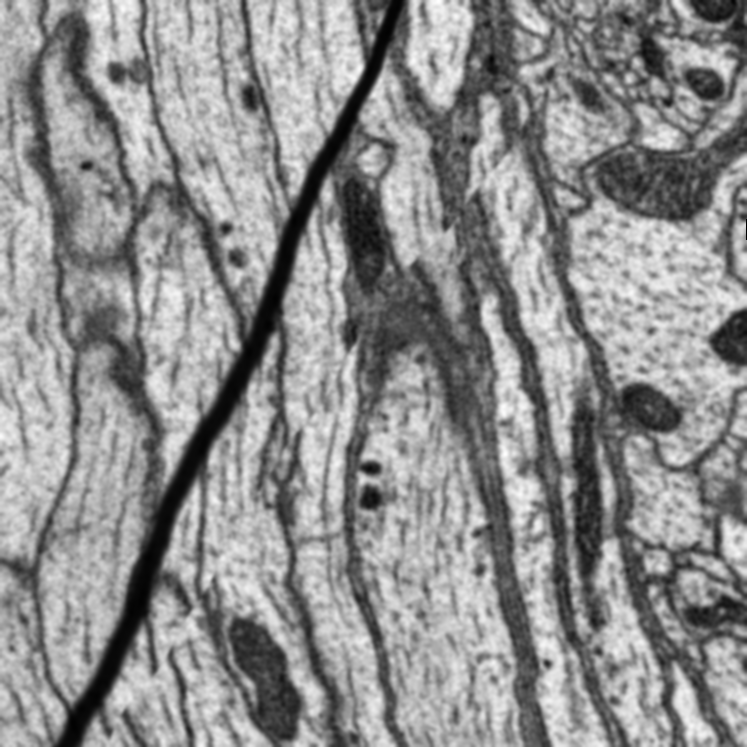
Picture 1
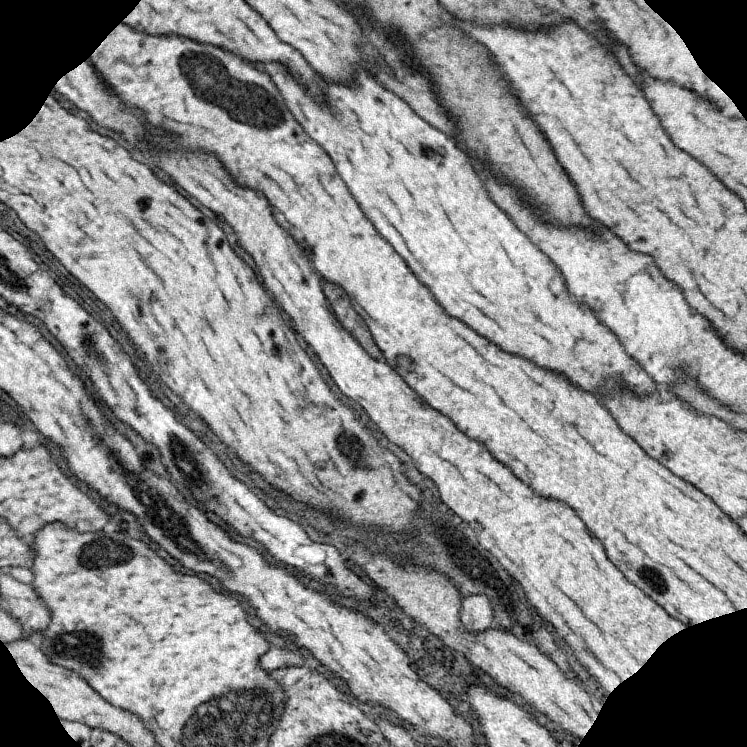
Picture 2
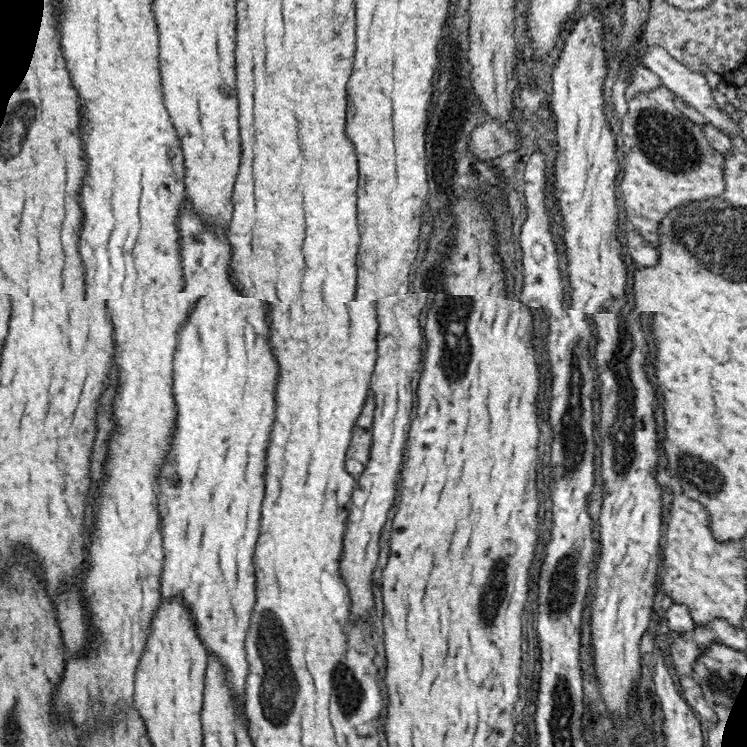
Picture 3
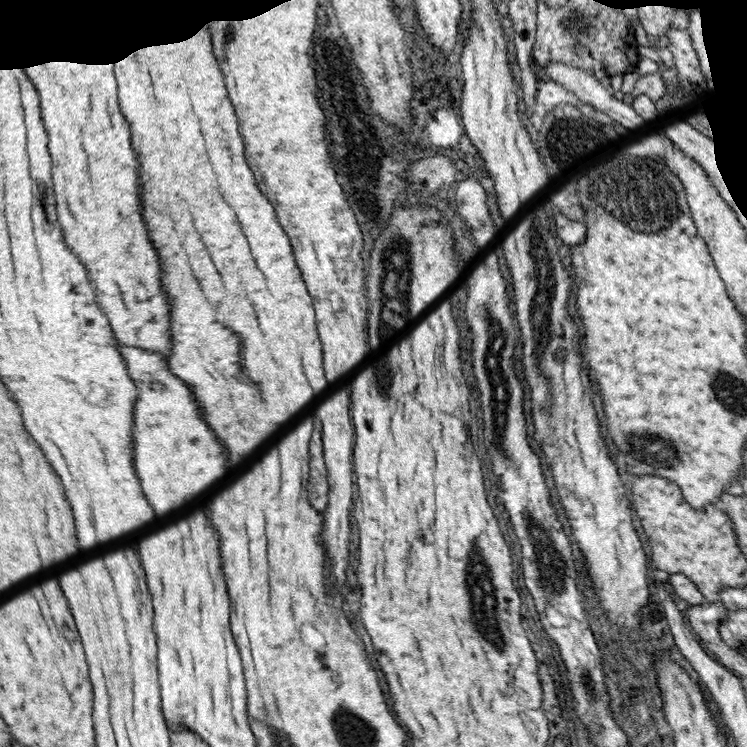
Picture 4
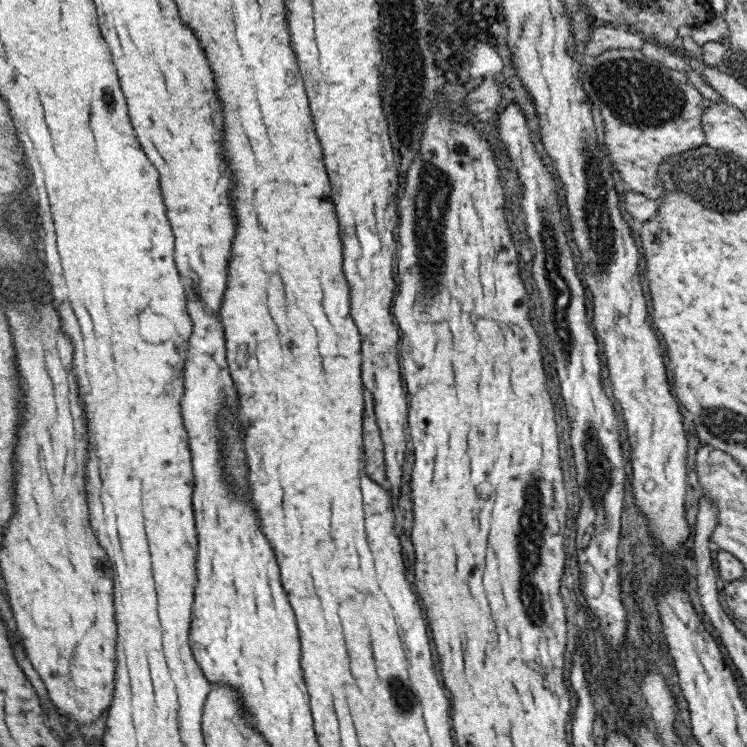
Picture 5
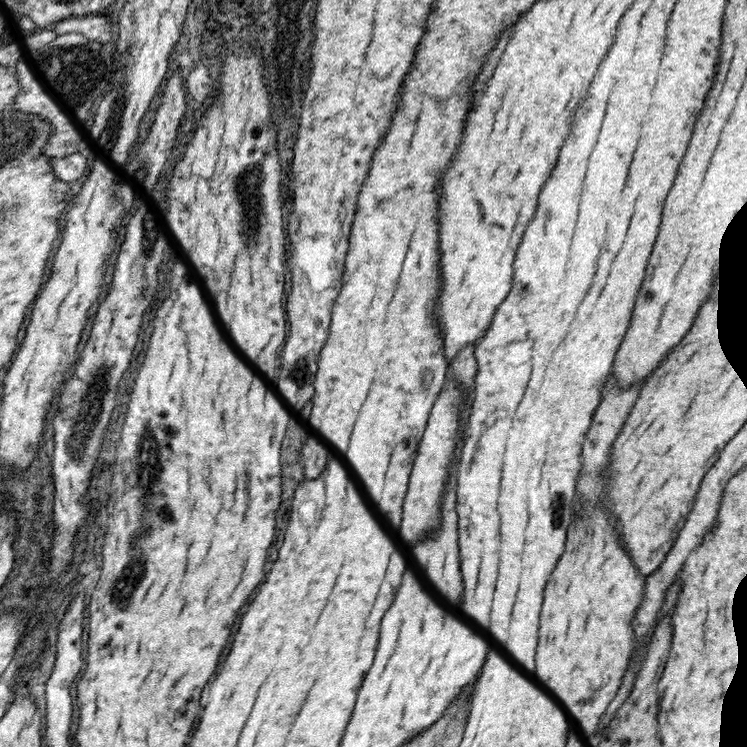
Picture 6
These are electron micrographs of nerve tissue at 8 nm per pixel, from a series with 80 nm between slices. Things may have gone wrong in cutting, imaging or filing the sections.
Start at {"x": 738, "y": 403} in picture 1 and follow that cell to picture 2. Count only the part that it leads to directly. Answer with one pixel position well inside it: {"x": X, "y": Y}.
{"x": 19, "y": 598}

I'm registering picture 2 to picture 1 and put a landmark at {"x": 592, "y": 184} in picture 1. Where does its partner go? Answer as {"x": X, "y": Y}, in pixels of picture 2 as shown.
{"x": 278, "y": 682}

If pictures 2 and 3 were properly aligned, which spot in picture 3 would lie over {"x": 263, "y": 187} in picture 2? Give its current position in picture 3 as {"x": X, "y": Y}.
{"x": 322, "y": 573}

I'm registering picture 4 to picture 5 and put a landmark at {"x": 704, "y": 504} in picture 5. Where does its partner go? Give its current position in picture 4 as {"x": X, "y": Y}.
{"x": 657, "y": 535}

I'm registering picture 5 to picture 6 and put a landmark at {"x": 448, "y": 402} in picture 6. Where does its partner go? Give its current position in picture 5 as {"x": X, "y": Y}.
{"x": 216, "y": 382}

